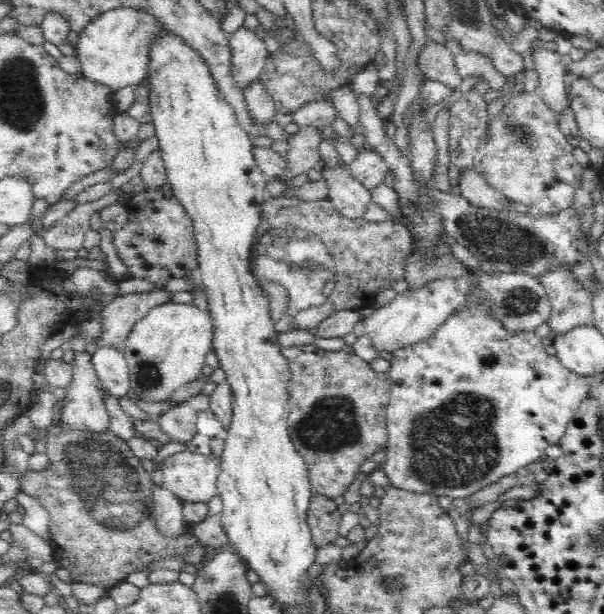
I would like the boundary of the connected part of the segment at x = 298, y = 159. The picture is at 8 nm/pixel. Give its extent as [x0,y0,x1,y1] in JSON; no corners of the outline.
[269,127,320,182]

